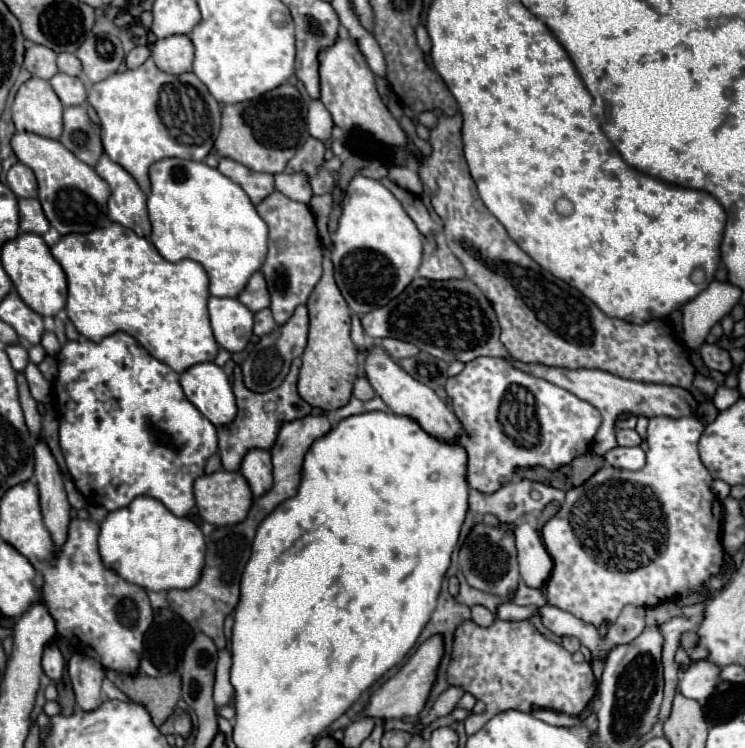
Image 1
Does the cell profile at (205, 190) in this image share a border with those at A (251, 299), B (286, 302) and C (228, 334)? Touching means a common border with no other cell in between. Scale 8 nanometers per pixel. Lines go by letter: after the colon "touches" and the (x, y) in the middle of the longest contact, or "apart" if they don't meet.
A: touches (247, 283)
B: touches (267, 234)
C: touches (223, 296)

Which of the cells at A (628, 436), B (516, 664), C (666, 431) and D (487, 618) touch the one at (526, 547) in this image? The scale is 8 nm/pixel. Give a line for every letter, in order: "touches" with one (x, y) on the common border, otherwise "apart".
A: apart
B: apart
C: touches (548, 554)
D: apart

